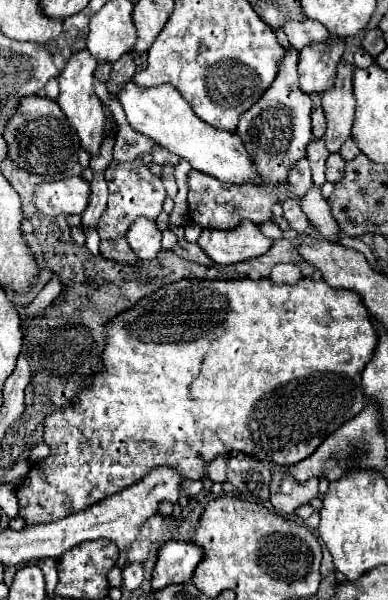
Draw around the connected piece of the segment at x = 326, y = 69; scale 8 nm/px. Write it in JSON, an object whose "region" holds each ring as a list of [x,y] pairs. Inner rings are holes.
{"region":[[[330,38],[324,44],[312,44],[300,50],[300,88],[306,94],[322,94],[324,90],[330,90],[336,80],[336,68],[340,64],[344,52],[344,40]]]}

